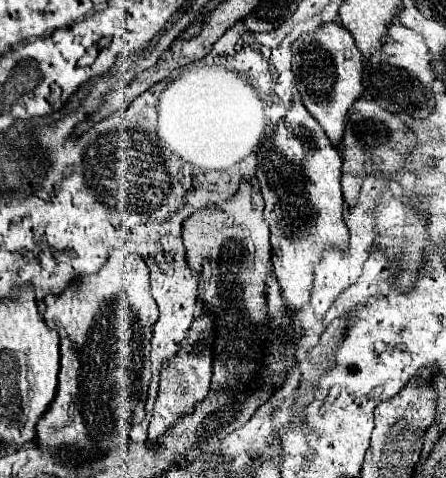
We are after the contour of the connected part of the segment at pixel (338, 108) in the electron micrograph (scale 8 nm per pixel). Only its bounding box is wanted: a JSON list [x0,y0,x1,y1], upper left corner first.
[293,22,361,148]

